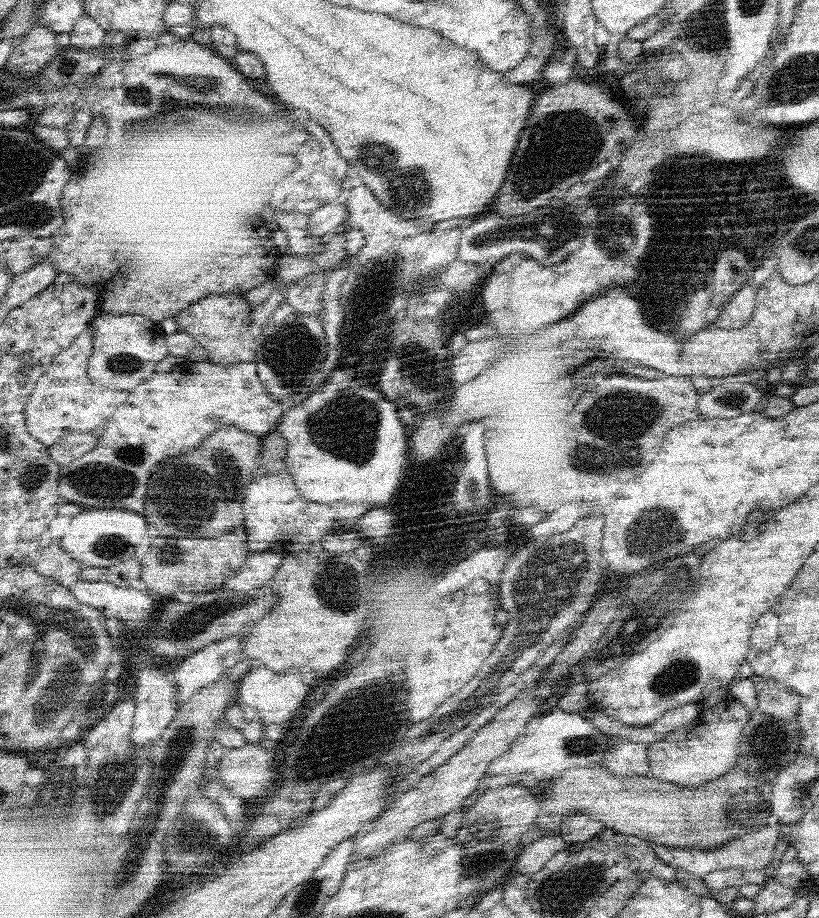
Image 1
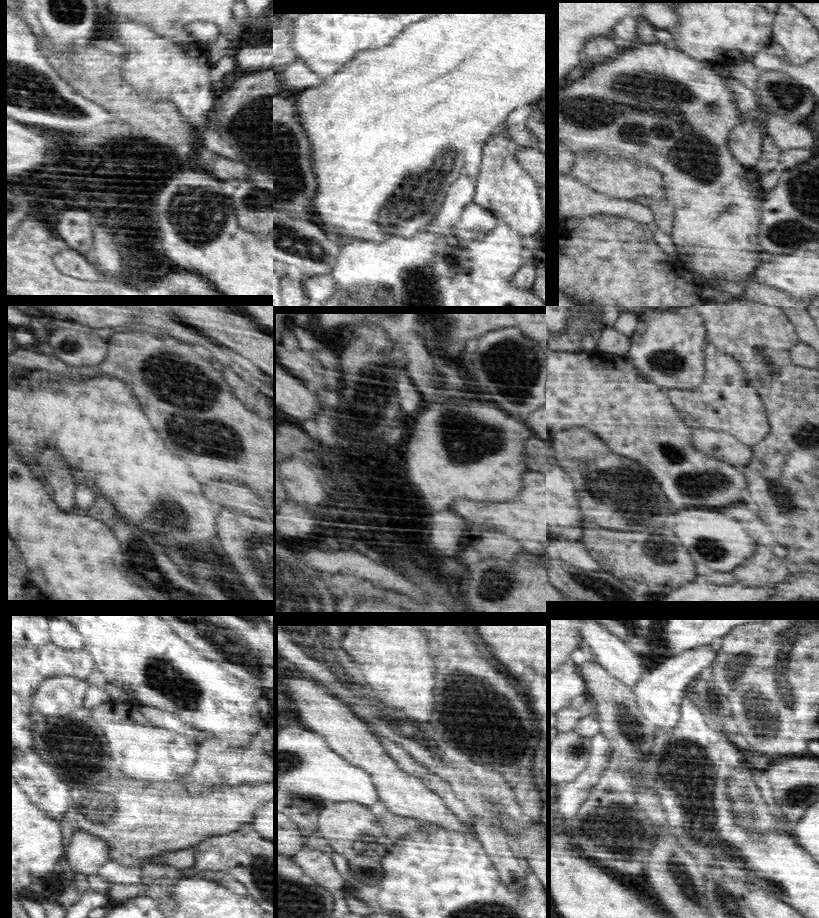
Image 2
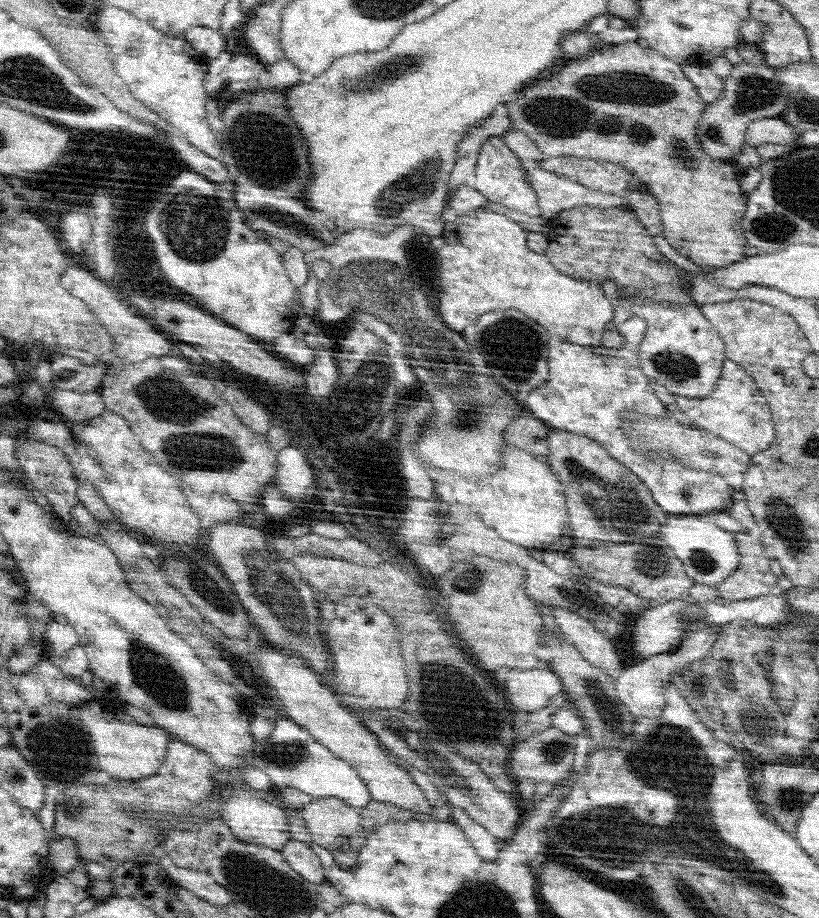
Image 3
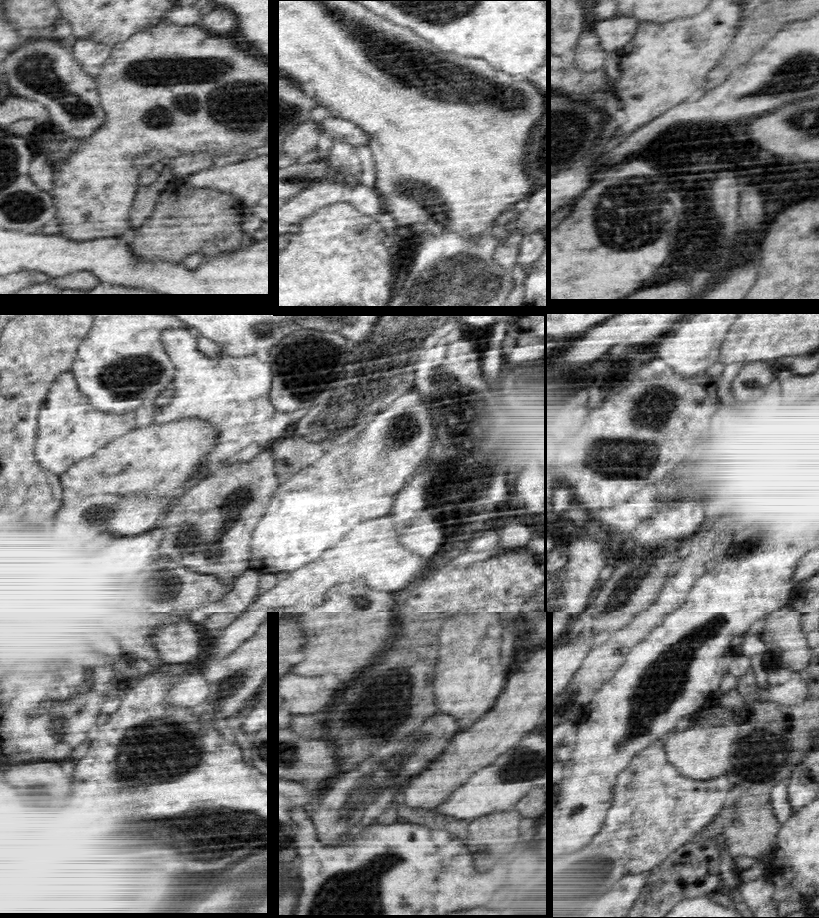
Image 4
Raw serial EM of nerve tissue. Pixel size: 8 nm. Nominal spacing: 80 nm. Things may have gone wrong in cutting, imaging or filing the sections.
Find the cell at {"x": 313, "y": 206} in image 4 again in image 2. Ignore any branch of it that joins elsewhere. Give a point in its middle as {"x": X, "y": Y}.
{"x": 501, "y": 184}

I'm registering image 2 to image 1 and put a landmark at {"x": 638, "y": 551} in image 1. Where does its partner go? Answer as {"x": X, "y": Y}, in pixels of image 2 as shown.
{"x": 185, "y": 535}

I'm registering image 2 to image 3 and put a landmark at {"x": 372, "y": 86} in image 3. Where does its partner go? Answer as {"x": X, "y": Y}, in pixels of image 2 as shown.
{"x": 378, "y": 87}

